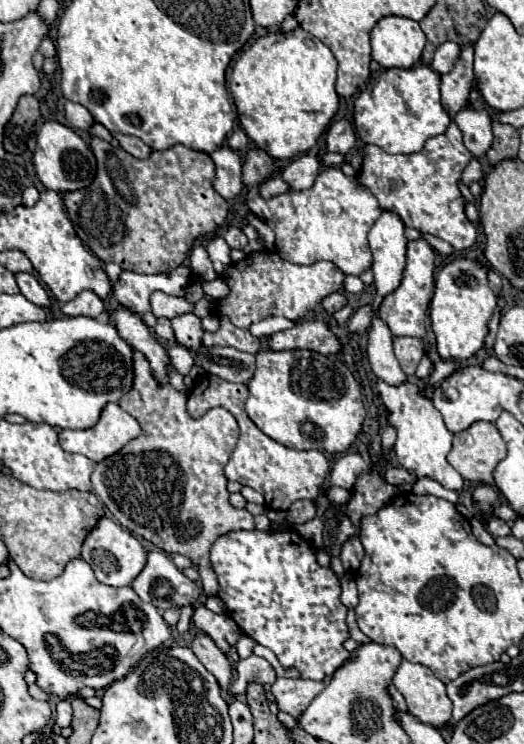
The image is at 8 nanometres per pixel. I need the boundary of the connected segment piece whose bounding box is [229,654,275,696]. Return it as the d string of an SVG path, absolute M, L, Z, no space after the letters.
M251 654L245 660L239 660L239 664L237 664L237 682L233 682L229 690L235 696L243 694L247 684L251 684L251 682L257 682L261 686L275 682L275 670L271 668L271 664L265 658L259 658L255 654Z

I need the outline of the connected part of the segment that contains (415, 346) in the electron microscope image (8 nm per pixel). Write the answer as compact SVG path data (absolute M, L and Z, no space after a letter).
M395 338L393 348L395 348L395 356L407 376L415 374L419 360L427 354L425 342L419 338Z

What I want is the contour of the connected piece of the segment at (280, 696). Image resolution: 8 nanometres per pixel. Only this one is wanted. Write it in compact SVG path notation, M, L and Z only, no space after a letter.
M277 678L271 686L271 692L277 698L279 710L291 714L295 720L301 718L305 708L311 704L315 696L319 696L325 688L325 682L317 680L291 680L291 678Z

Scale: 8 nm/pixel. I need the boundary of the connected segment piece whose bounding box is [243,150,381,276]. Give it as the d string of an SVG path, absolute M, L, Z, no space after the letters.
M249 150L247 162L243 166L243 182L249 186L247 206L259 220L263 220L275 232L275 236L277 236L275 246L277 246L279 256L291 264L307 264L307 266L315 264L317 260L329 260L343 274L353 274L353 276L361 276L365 270L369 270L371 268L371 250L369 250L369 242L367 242L367 232L371 230L375 220L381 216L377 198L373 198L373 194L369 190L365 190L357 182L355 176L349 178L339 168L329 168L315 178L315 184L309 190L285 192L271 200L263 200L257 194L257 188L273 170L275 170L275 166L273 166L271 158L265 158L265 154L261 154L261 150Z

